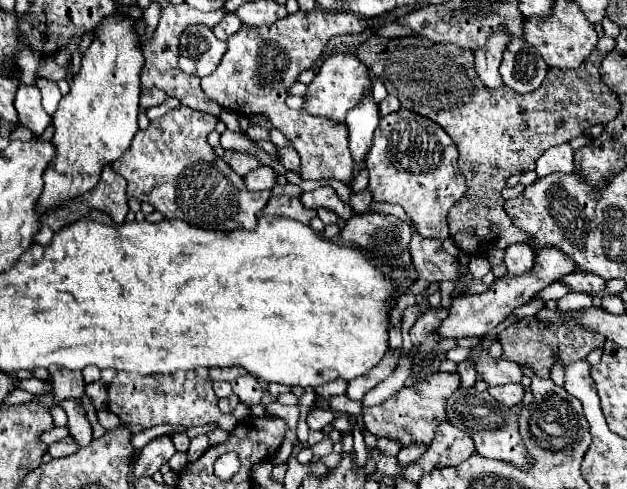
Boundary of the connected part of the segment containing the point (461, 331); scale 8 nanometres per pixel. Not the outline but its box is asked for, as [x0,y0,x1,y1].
[436,245,576,339]

